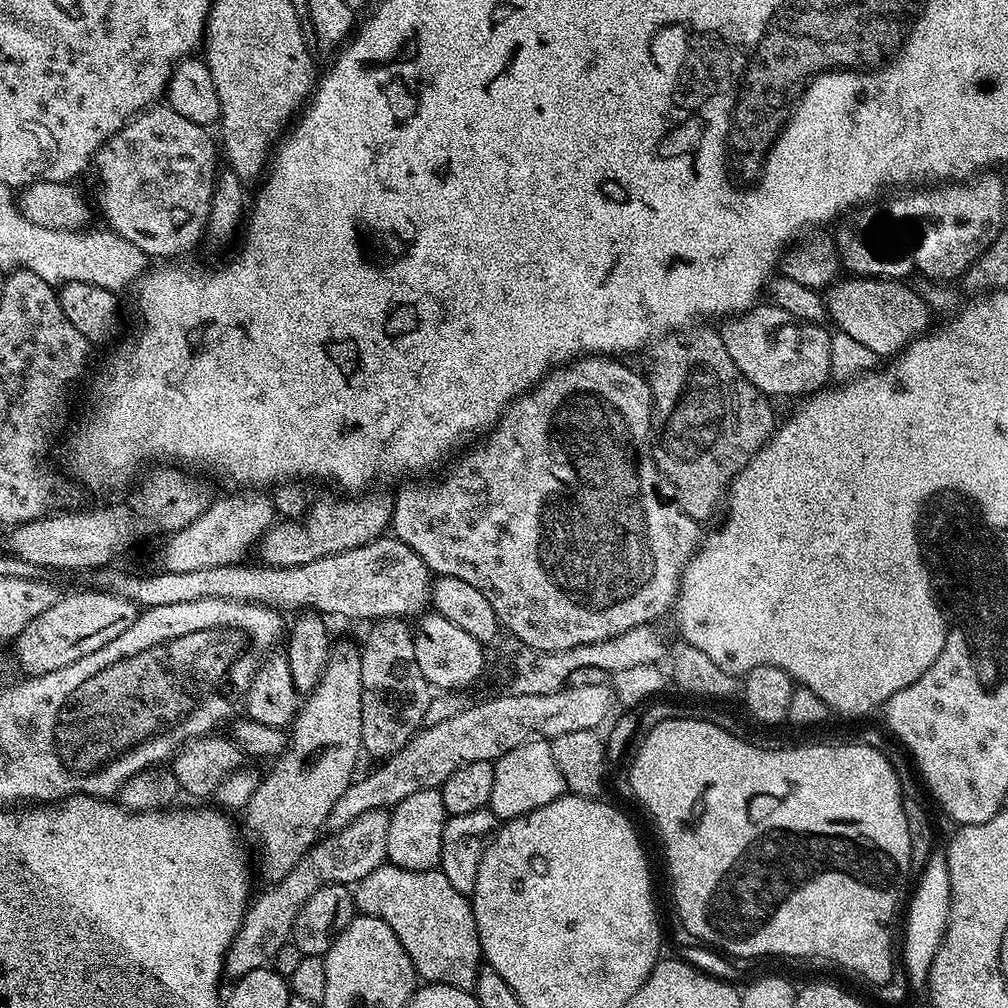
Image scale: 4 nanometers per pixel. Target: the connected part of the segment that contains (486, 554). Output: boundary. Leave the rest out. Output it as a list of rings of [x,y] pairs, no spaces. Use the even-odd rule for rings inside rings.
[[[585,354],[552,369],[532,391],[516,397],[501,414],[498,423],[493,424],[483,438],[477,439],[465,456],[457,455],[456,465],[437,484],[408,482],[405,483],[408,485],[394,496],[391,535],[406,542],[406,546],[410,546],[410,550],[414,550],[414,554],[418,554],[418,558],[422,558],[422,562],[426,562],[426,566],[431,568],[436,576],[462,578],[462,582],[470,582],[474,590],[482,590],[486,602],[494,606],[497,621],[503,627],[505,624],[511,635],[517,636],[526,646],[536,651],[564,651],[587,643],[605,642],[616,635],[626,634],[634,627],[651,625],[667,612],[669,615],[670,609],[675,605],[676,596],[680,593],[684,568],[691,562],[702,543],[701,525],[689,518],[679,504],[668,504],[667,499],[662,498],[661,493],[656,491],[657,477],[653,475],[652,462],[652,391],[641,373],[639,376],[634,369],[620,363],[624,362],[611,356]]]

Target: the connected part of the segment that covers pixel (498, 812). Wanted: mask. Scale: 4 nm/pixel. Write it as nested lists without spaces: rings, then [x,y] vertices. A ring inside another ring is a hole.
[[[535,740],[522,746],[514,746],[494,762],[494,790],[490,790],[488,807],[492,809],[497,821],[507,822],[522,814],[530,814],[542,806],[550,806],[566,789],[562,770],[554,763],[554,754],[549,741]]]

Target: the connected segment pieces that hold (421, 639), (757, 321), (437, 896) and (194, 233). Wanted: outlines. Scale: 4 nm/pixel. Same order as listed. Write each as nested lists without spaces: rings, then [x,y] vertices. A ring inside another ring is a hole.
[[[428,610],[419,617],[420,629],[414,632],[417,660],[422,674],[436,690],[464,690],[484,672],[485,645],[476,641],[466,630],[454,626],[450,618],[442,618],[435,610]]]
[[[771,302],[757,303],[747,312],[725,319],[723,324],[719,333],[726,350],[730,350],[730,358],[734,358],[734,366],[738,366],[744,377],[765,396],[807,398],[829,383],[833,333],[827,331],[827,327],[801,323],[792,326],[796,328],[784,328],[790,324],[788,312]]]
[[[386,862],[355,885],[354,895],[357,913],[382,918],[398,934],[398,942],[410,954],[421,981],[465,990],[475,985],[482,957],[472,901],[450,886],[446,874],[434,868],[415,872]]]
[[[160,102],[150,108],[145,108],[142,112],[137,112],[127,124],[121,126],[109,140],[105,140],[104,145],[96,151],[94,157],[94,169],[96,168],[96,200],[94,196],[94,208],[104,215],[104,220],[111,231],[116,232],[122,238],[126,238],[126,242],[134,242],[134,246],[138,246],[138,250],[142,250],[145,256],[155,258],[155,256],[164,256],[160,258],[180,258],[183,252],[188,252],[195,246],[199,240],[205,235],[208,226],[208,215],[212,209],[212,195],[214,194],[214,186],[218,175],[218,163],[216,164],[216,156],[218,160],[218,144],[205,125],[198,122],[190,122],[190,118],[186,118],[182,114],[178,114],[178,110],[169,108],[167,103]]]

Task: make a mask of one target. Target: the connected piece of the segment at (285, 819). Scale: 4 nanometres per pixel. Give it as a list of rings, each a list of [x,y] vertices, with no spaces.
[[[340,644],[337,646],[337,648],[335,645],[335,647],[333,647],[331,651],[329,651],[328,665],[326,666],[326,670],[322,674],[322,678],[318,682],[318,686],[314,686],[314,690],[312,692],[307,693],[305,700],[308,700],[308,701],[306,701],[305,704],[303,701],[303,703],[299,705],[298,711],[296,713],[296,718],[295,720],[292,721],[290,725],[290,735],[288,737],[287,748],[285,748],[284,751],[281,752],[279,756],[275,757],[273,764],[276,764],[276,765],[274,765],[273,768],[269,770],[268,773],[266,774],[265,772],[263,773],[262,779],[259,781],[257,788],[253,792],[253,796],[249,800],[248,806],[244,808],[242,812],[242,817],[244,817],[244,828],[245,828],[245,829],[243,828],[243,831],[246,833],[246,836],[247,836],[246,831],[248,831],[249,838],[252,839],[254,843],[256,843],[256,848],[258,851],[260,851],[260,868],[262,871],[264,871],[264,876],[266,879],[268,879],[268,882],[275,882],[277,880],[283,880],[284,876],[286,874],[290,874],[290,870],[294,870],[294,866],[299,862],[299,860],[301,860],[302,857],[305,856],[305,854],[307,854],[307,852],[311,850],[311,848],[315,846],[316,843],[321,839],[322,833],[325,831],[326,825],[328,823],[328,815],[330,814],[330,810],[334,810],[334,802],[338,802],[338,798],[342,798],[342,794],[346,794],[346,790],[349,788],[349,786],[352,785],[353,779],[357,775],[356,763],[359,762],[360,756],[362,757],[361,744],[363,742],[362,740],[362,662],[360,661],[360,656],[361,656],[361,649],[357,647],[357,645],[355,648],[355,646],[352,644]]]

